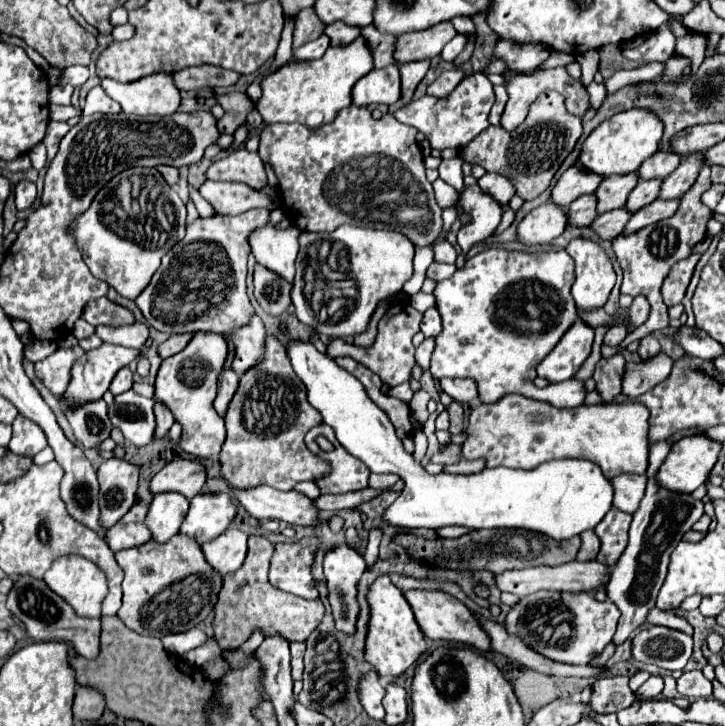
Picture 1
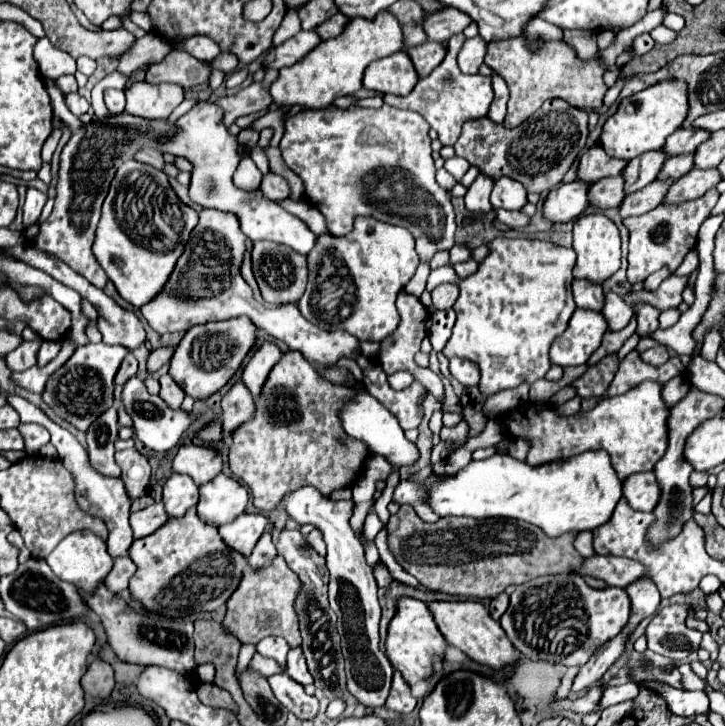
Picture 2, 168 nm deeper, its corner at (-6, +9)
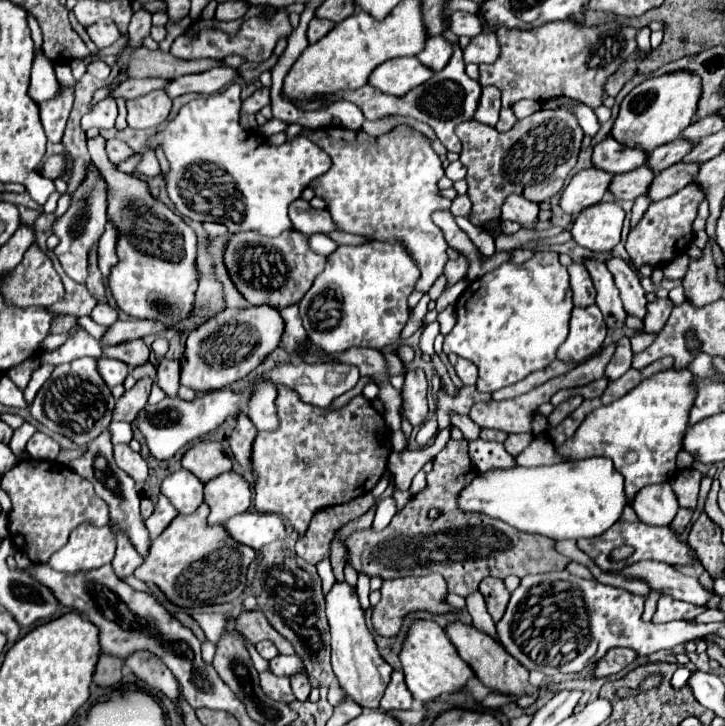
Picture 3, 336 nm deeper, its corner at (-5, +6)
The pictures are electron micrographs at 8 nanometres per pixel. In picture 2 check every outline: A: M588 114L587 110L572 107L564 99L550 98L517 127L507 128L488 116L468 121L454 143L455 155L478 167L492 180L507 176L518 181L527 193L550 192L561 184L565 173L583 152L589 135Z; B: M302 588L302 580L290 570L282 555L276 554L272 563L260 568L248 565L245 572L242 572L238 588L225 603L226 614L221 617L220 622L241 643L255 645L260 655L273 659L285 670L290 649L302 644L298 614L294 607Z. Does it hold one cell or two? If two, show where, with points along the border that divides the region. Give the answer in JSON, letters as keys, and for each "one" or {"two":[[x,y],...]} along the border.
{"A":"one","B":{"two":[[255,645],[268,635],[279,635],[290,648]]}}

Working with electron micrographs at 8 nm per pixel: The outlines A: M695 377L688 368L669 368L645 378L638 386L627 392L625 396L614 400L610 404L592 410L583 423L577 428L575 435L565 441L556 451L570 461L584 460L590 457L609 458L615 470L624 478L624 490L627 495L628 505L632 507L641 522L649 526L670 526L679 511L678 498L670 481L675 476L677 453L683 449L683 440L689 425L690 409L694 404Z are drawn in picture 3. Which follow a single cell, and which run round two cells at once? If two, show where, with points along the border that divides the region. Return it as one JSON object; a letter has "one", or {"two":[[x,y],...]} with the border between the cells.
{"A":{"two":[[669,482],[653,483],[643,487],[634,496],[631,502],[632,506]]}}

